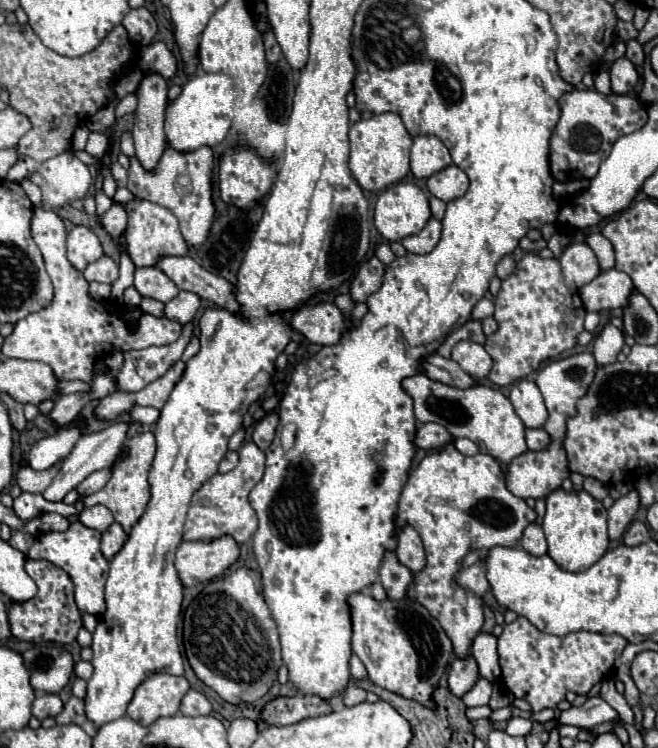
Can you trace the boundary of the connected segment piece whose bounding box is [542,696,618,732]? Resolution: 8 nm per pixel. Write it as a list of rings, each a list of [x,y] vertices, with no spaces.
[[[594,696],[594,698],[588,698],[582,706],[572,706],[568,710],[560,712],[560,718],[552,718],[552,720],[544,722],[542,728],[546,732],[552,732],[554,728],[564,726],[564,724],[572,724],[576,728],[590,728],[590,726],[602,724],[602,722],[608,722],[614,718],[618,718],[614,708],[608,702],[604,702],[600,696]]]

